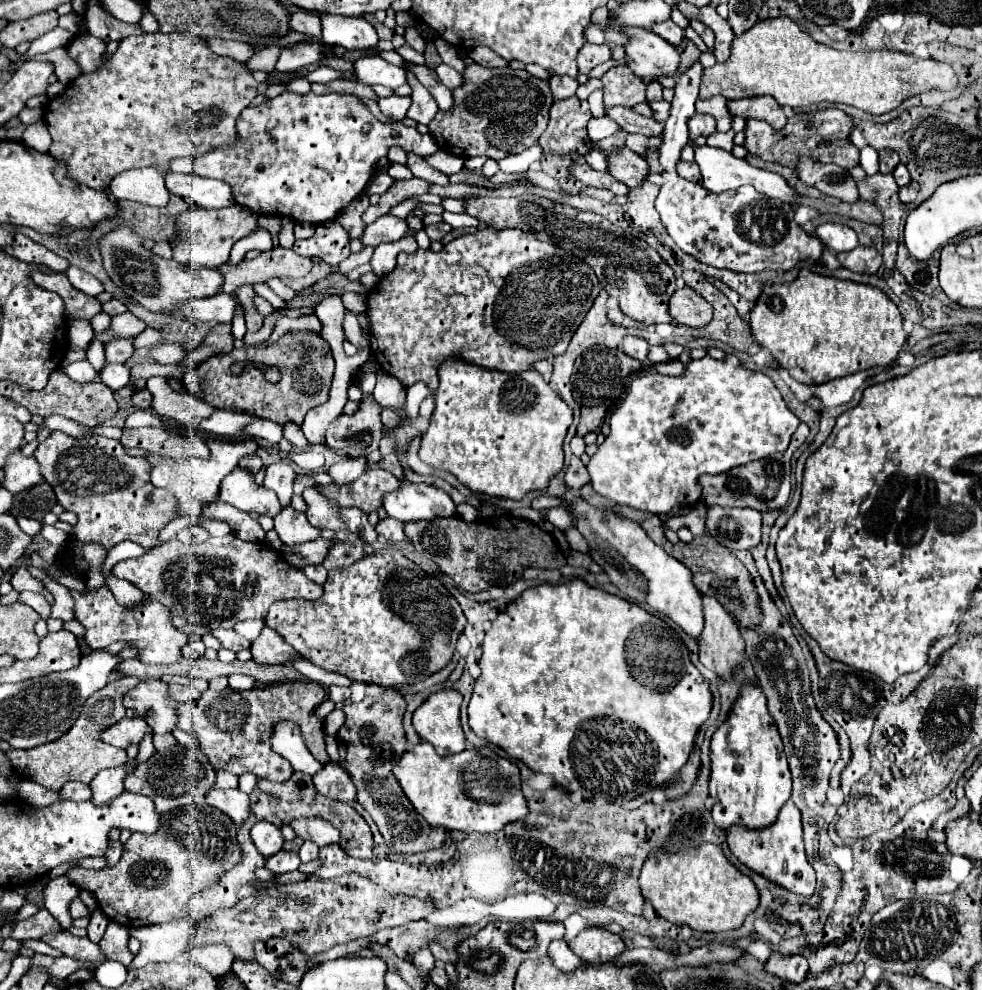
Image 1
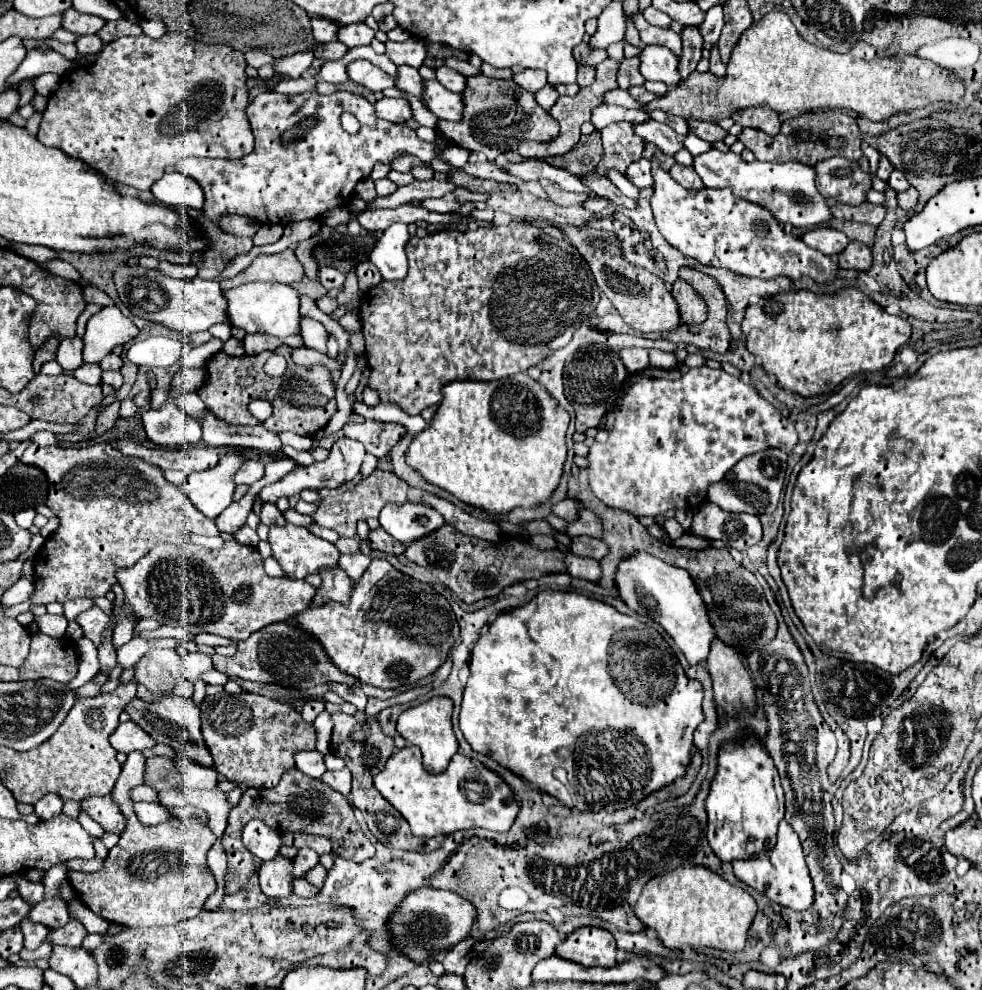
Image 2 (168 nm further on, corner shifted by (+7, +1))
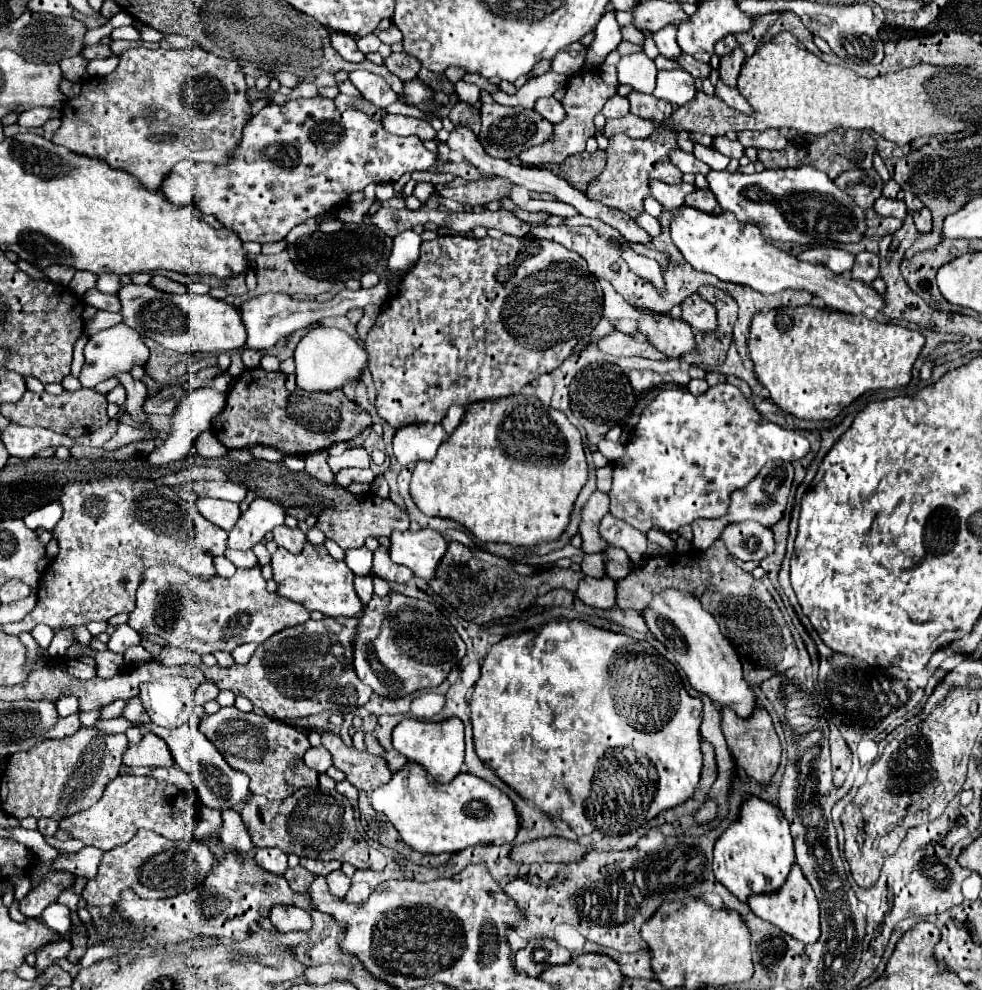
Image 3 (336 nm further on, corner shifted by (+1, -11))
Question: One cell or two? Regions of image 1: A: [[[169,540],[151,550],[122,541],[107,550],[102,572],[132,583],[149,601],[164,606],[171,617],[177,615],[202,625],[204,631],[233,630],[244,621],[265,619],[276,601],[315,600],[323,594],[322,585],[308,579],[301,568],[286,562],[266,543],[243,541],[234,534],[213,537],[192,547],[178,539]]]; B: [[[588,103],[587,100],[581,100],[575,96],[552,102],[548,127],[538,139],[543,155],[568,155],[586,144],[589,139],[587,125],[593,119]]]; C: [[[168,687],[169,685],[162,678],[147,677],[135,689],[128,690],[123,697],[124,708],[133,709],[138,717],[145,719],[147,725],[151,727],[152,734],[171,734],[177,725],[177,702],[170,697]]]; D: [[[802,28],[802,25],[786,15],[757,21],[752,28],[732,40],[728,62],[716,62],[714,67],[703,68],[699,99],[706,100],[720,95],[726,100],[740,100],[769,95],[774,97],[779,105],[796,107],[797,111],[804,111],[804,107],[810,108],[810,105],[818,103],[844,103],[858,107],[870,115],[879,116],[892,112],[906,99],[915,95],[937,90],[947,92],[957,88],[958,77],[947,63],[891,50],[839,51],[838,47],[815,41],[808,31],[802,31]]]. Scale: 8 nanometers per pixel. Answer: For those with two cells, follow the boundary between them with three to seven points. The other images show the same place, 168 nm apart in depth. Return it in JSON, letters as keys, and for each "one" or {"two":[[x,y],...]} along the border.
{"A":{"two":[[147,551],[140,556],[120,560],[111,569],[113,575]]},"B":"one","C":"one","D":"one"}

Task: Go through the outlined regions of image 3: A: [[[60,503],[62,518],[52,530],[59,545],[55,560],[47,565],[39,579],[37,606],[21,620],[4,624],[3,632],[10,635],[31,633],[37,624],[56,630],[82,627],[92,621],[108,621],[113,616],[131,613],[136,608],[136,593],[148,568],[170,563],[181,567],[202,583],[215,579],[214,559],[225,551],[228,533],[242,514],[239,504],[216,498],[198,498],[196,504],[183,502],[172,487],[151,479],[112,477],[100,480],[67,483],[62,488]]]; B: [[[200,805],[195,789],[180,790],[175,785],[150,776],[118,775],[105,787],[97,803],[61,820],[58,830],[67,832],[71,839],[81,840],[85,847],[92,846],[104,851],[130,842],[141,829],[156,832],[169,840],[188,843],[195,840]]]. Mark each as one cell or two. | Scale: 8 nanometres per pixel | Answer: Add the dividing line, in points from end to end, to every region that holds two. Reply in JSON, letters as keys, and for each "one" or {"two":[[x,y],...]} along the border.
{"A":{"two":[[196,504],[196,508],[205,518],[221,527],[227,533]]},"B":"one"}

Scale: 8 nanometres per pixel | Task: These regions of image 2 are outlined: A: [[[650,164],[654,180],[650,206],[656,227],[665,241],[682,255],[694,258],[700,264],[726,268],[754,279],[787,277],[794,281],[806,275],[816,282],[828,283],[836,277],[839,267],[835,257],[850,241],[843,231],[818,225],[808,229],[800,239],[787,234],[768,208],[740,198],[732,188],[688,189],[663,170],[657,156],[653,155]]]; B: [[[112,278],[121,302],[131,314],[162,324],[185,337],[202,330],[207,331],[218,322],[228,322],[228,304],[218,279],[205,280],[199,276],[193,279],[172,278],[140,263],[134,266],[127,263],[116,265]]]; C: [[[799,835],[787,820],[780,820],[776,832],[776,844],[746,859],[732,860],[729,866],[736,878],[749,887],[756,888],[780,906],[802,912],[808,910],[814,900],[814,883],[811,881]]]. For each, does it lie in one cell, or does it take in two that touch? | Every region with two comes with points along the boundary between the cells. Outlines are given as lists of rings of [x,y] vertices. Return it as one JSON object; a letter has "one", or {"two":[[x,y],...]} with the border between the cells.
{"A":{"two":[[801,239],[809,246],[834,258]]},"B":"one","C":"one"}

